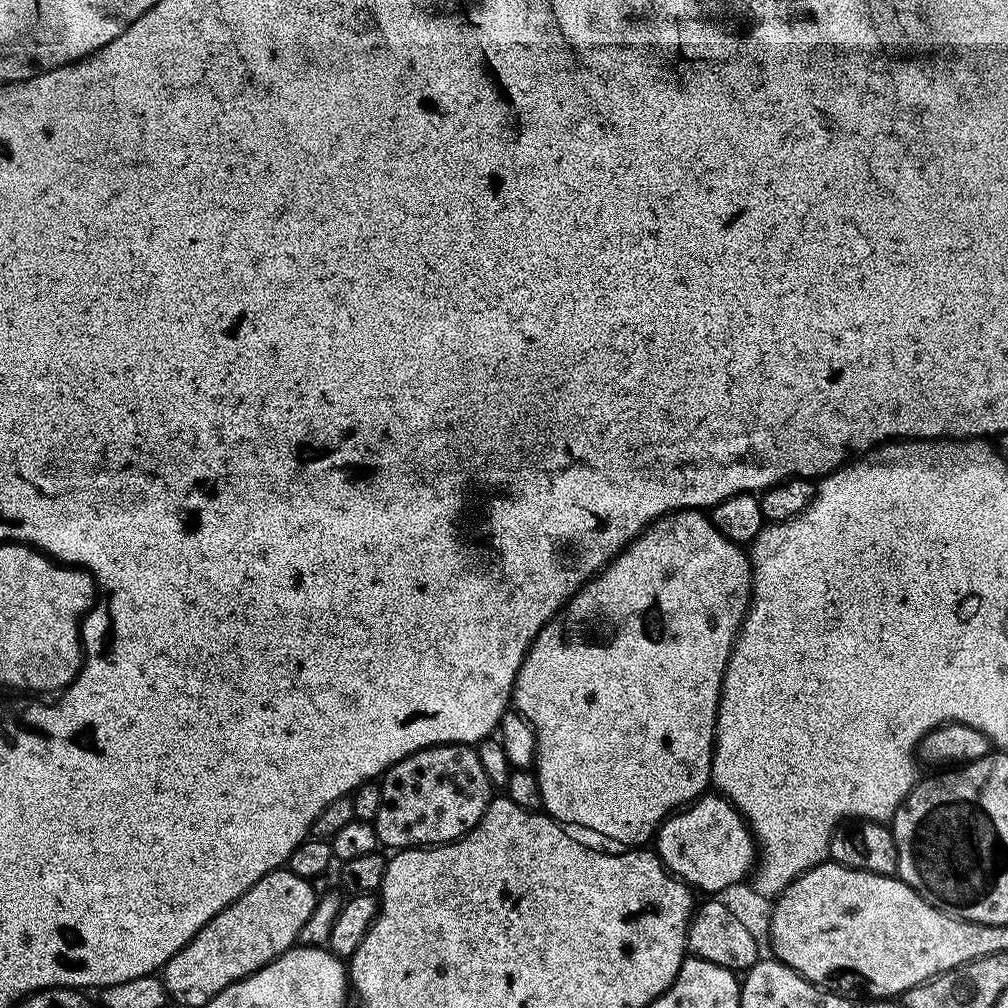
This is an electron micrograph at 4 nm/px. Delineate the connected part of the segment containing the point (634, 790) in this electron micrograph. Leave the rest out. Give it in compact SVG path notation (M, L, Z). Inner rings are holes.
M694 508L670 512L652 521L624 551L605 564L568 599L567 604L532 639L516 675L516 684L512 687L515 711L527 720L536 734L534 771L542 790L543 811L547 815L564 826L577 824L580 828L589 828L613 840L616 846L644 846L655 837L656 829L669 816L705 795L712 778L720 687L732 645L736 643L751 602L752 561L749 553L741 545L727 540L703 511Z

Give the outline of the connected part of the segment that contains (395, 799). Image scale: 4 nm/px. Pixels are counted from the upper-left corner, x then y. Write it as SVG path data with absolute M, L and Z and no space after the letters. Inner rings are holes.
M442 744L413 752L384 773L374 823L376 839L391 850L446 844L465 836L486 810L488 772L475 747Z

